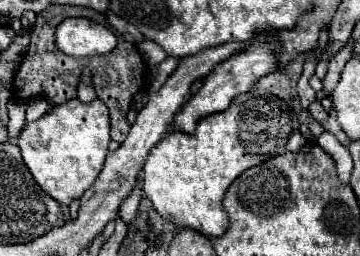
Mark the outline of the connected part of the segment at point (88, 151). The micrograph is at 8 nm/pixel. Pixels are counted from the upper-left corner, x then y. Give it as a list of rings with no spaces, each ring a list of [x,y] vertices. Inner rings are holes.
[[[71,99],[41,119],[25,125],[17,145],[39,187],[59,205],[69,205],[71,201],[79,199],[97,179],[105,163],[109,141],[109,111],[105,103],[99,99],[91,103]]]

